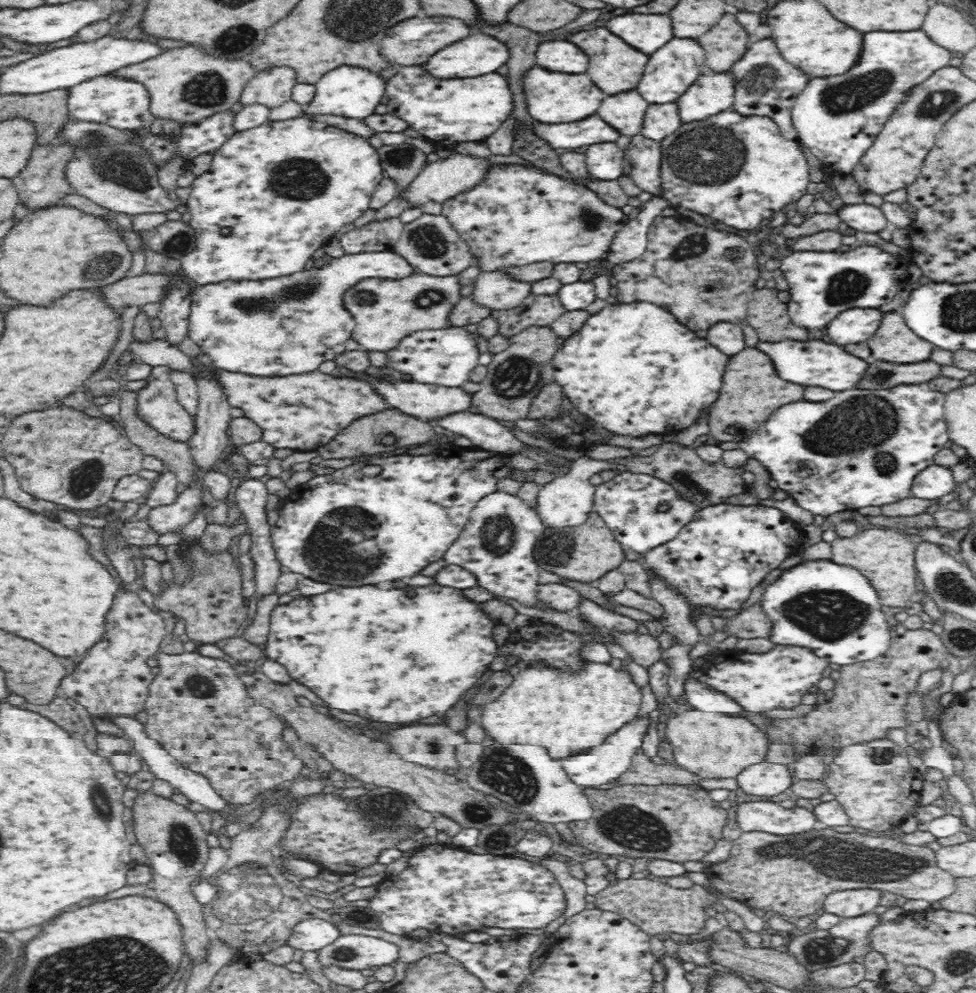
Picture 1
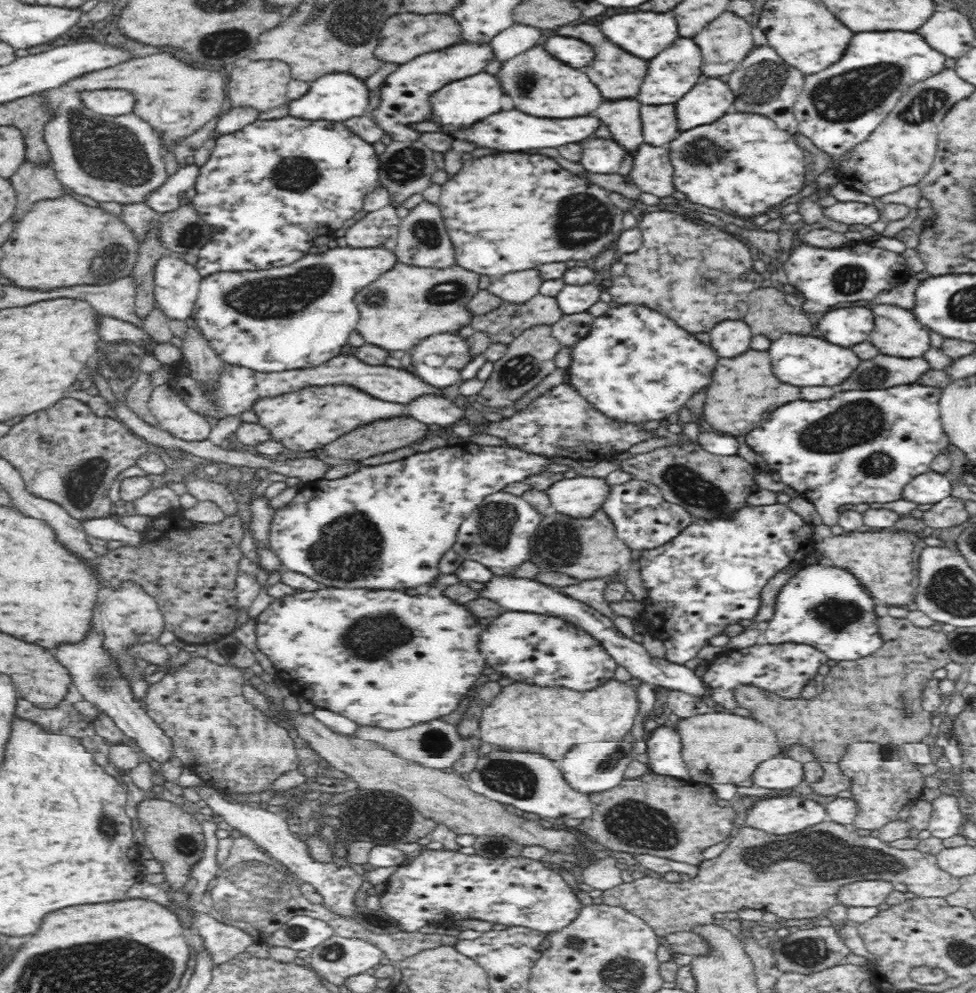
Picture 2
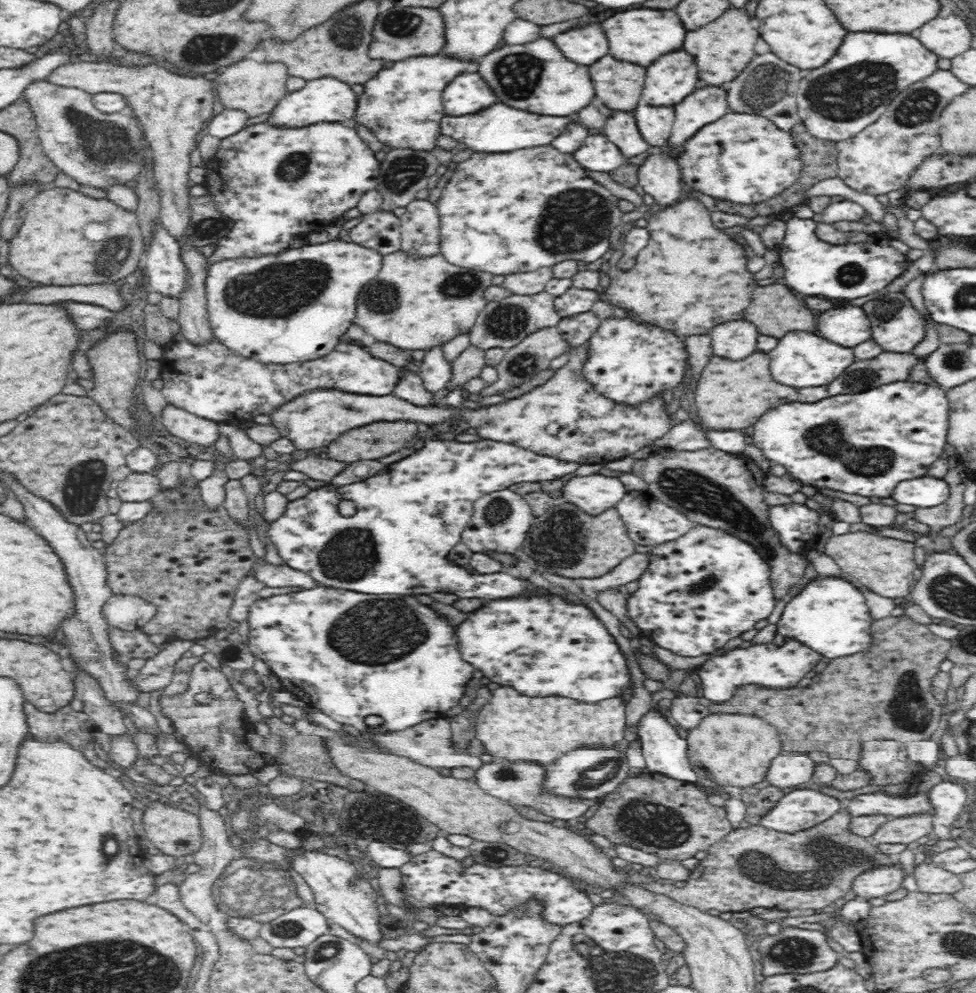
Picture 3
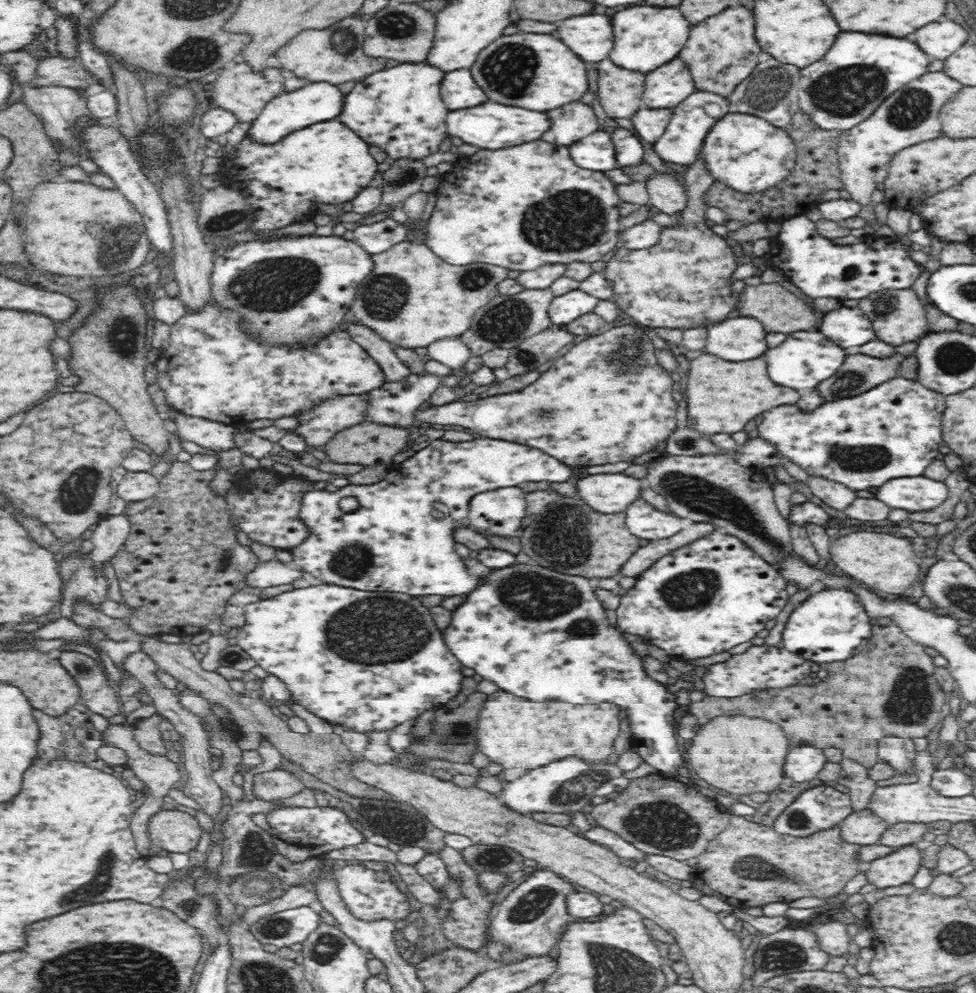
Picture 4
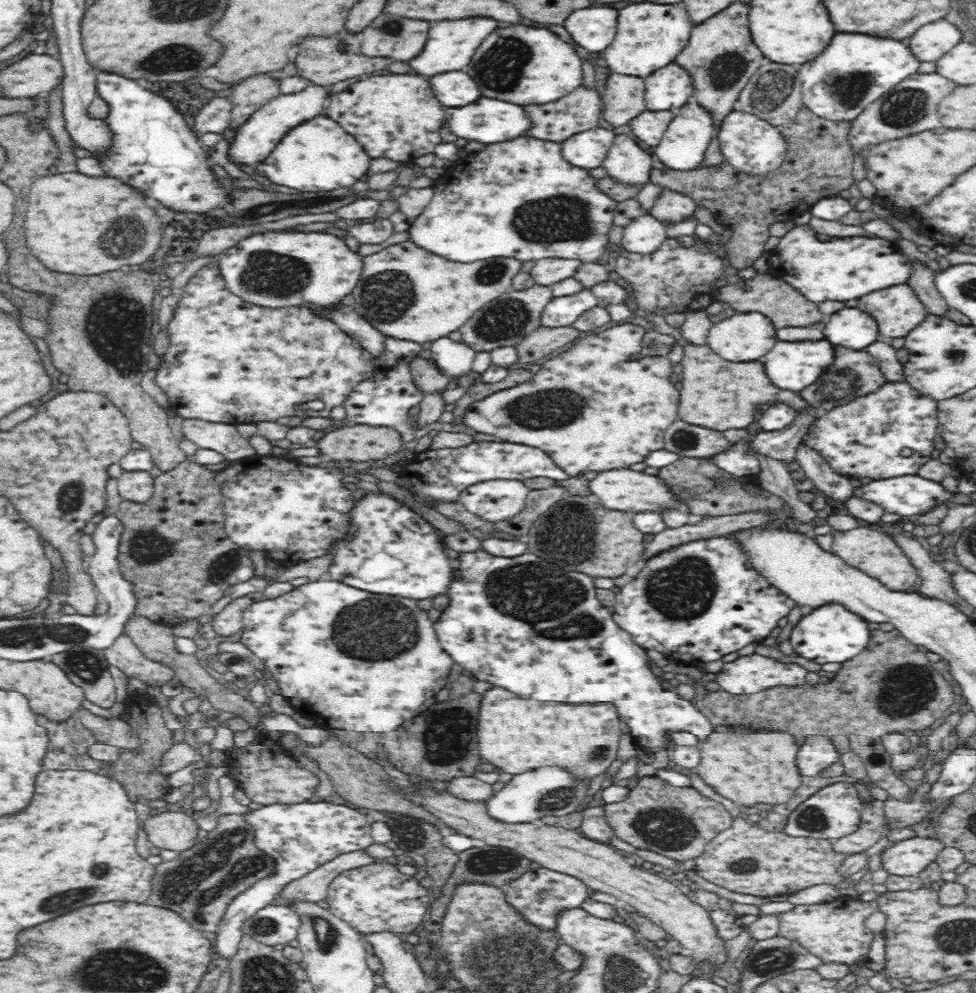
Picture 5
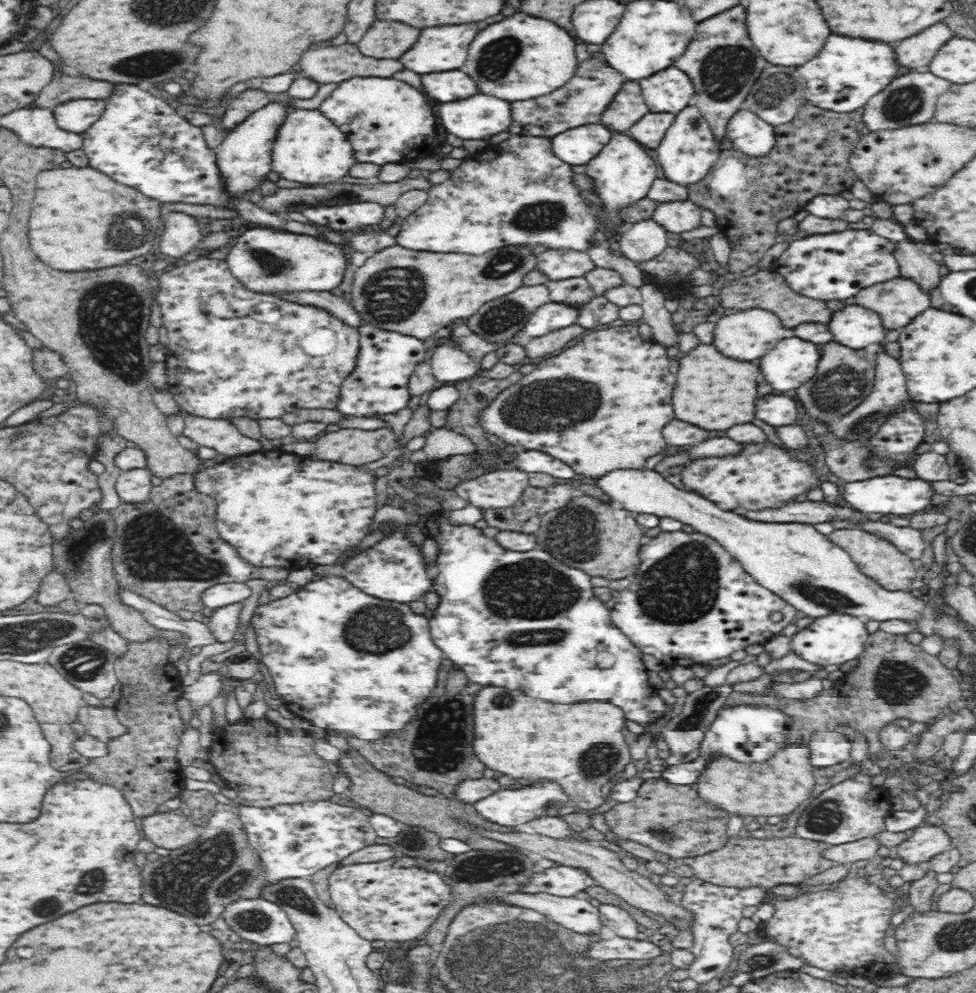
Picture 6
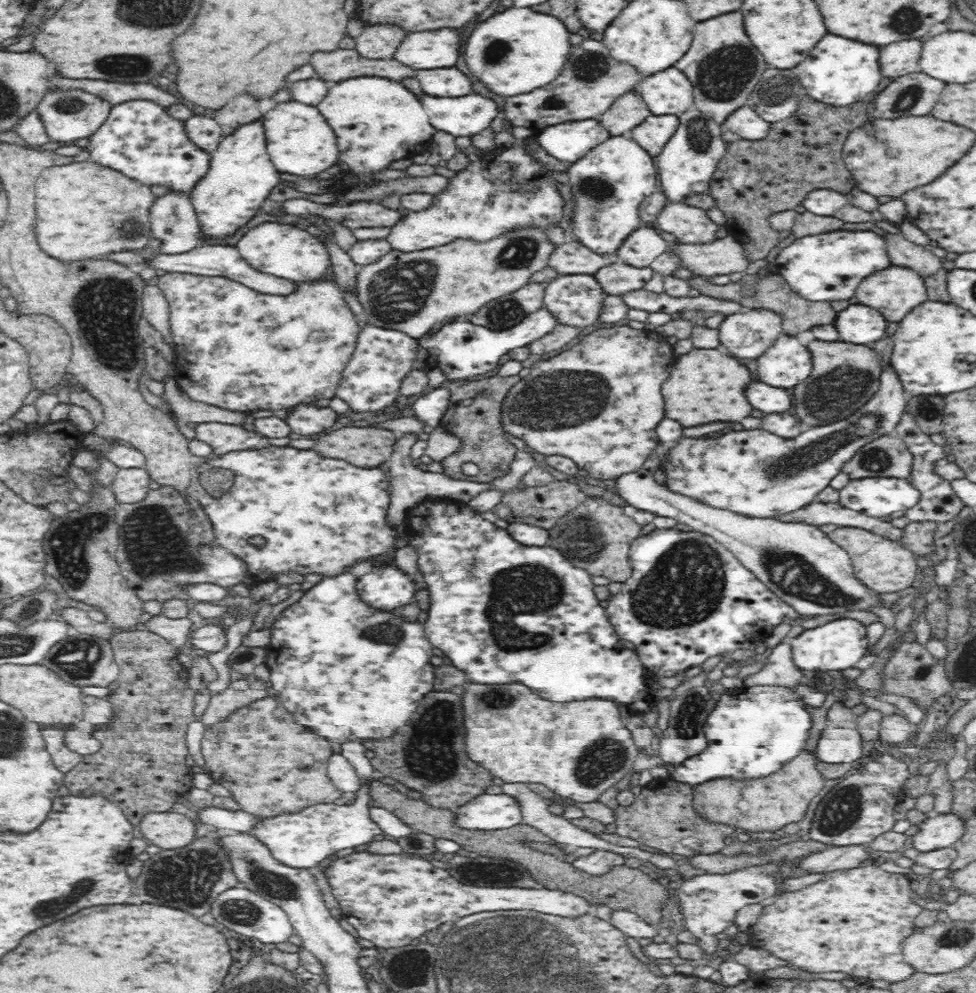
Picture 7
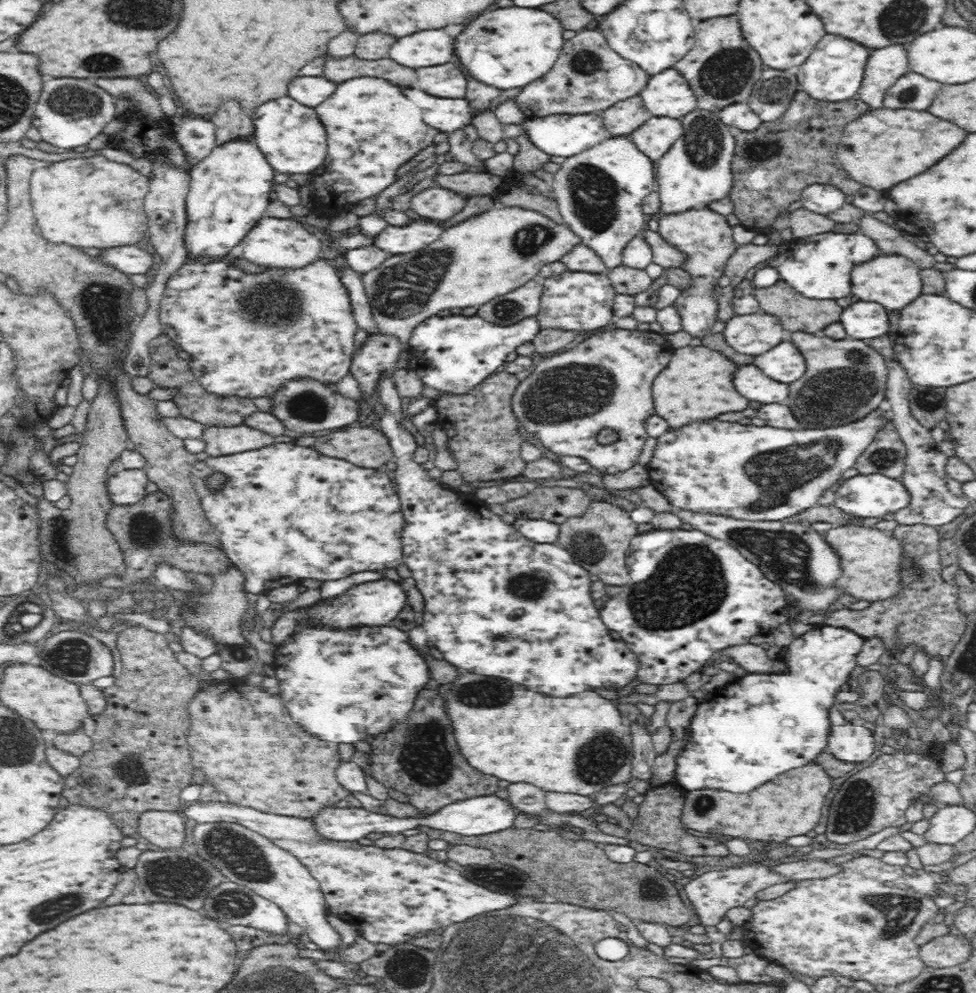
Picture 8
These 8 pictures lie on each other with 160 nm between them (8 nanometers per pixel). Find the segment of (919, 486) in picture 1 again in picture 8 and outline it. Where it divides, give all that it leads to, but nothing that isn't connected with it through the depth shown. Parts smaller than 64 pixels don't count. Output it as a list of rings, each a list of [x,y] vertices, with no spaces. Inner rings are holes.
[[[858,474],[840,481],[833,505],[853,517],[878,518],[900,511],[909,503],[910,493],[899,479],[888,478],[884,474]]]

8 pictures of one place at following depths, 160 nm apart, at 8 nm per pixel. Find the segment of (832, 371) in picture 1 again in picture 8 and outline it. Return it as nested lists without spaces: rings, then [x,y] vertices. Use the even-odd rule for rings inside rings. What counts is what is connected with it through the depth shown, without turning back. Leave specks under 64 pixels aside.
[[[780,342],[776,348],[768,350],[762,356],[754,358],[754,364],[770,378],[778,380],[784,384],[794,382],[799,379],[804,370],[806,362],[798,348],[790,342]]]

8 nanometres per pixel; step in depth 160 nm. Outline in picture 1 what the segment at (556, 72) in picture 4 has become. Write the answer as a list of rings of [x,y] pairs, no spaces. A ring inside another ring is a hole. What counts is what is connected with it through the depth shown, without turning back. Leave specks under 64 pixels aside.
[[[532,68],[528,70],[528,76],[524,76],[524,96],[530,116],[546,124],[584,120],[596,114],[600,102],[606,98],[606,94],[600,92],[586,74],[556,76],[556,72],[540,72],[540,68]]]

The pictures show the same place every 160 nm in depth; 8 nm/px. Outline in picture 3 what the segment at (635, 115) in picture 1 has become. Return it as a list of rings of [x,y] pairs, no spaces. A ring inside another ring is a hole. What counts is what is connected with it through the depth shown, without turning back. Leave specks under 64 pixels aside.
[[[616,112],[607,118],[604,132],[608,140],[620,149],[626,162],[652,147],[643,139],[636,126],[636,119],[628,112]]]

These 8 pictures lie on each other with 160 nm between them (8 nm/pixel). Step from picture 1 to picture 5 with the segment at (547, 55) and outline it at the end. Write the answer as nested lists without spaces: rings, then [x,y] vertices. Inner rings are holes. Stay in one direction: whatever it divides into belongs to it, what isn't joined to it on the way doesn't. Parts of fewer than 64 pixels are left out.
[[[584,8],[572,12],[564,26],[578,46],[588,52],[600,52],[610,46],[616,36],[616,16],[618,10],[614,8]]]

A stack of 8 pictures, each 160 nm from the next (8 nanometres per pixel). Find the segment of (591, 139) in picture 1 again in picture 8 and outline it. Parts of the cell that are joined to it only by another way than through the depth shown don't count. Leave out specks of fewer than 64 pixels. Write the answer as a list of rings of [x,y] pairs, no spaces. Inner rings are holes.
[[[408,88],[408,98],[424,112],[424,122],[441,132],[452,133],[471,123],[472,109],[466,100],[428,96],[422,90]]]

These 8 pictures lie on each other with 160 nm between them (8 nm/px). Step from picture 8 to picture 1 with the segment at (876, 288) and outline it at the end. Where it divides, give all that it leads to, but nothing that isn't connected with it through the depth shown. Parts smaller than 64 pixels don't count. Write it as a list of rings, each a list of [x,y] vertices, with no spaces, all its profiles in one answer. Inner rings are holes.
[[[896,312],[884,314],[884,324],[880,324],[880,332],[866,342],[876,360],[896,362],[896,364],[914,364],[930,358],[932,344],[924,344],[924,340],[916,340],[904,318]]]

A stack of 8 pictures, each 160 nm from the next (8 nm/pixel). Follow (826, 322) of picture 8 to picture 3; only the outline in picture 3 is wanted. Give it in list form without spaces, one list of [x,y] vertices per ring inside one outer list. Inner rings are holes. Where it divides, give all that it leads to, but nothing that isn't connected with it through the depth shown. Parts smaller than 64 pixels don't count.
[[[778,283],[772,284],[772,286],[765,285],[753,288],[752,300],[744,310],[744,318],[756,324],[760,335],[766,334],[766,336],[774,336],[774,338],[780,338],[792,330],[816,332],[814,314],[800,300],[796,300],[796,296],[792,294],[792,290],[788,286],[782,286]]]

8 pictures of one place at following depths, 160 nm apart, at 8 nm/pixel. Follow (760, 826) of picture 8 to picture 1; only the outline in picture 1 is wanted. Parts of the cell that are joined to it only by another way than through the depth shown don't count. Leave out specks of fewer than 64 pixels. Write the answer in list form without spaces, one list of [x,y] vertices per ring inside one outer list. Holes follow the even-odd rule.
[[[690,709],[665,721],[665,739],[673,748],[674,764],[684,766],[700,778],[736,778],[746,767],[766,760],[770,743],[767,735],[748,720],[726,716],[723,712]]]

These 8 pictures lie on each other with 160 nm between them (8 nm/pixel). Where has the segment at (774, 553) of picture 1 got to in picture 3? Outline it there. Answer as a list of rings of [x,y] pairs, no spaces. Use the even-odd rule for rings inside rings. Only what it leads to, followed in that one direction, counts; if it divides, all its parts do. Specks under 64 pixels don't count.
[[[790,503],[769,508],[770,522],[782,539],[782,545],[792,550],[814,542],[818,534],[820,514],[807,505]],[[698,524],[681,538],[652,547],[648,568],[637,581],[638,588],[634,590],[626,600],[626,608],[628,609],[626,615],[628,615],[628,619],[634,621],[634,624],[640,629],[643,636],[651,638],[658,646],[668,649],[680,656],[694,657],[719,652],[729,640],[741,636],[748,630],[752,630],[759,620],[768,618],[768,616],[772,614],[777,601],[775,596],[773,596],[770,567],[768,562],[761,556],[761,552],[748,544],[748,542],[739,540],[736,536],[731,536],[716,528],[709,528],[709,526]]]

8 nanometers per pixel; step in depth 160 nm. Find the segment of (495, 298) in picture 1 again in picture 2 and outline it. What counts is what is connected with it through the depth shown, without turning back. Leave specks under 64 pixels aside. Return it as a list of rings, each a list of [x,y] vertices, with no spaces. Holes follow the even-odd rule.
[[[522,270],[522,272],[506,273],[493,277],[487,288],[492,294],[499,296],[505,302],[526,303],[538,294],[542,280],[536,270]]]

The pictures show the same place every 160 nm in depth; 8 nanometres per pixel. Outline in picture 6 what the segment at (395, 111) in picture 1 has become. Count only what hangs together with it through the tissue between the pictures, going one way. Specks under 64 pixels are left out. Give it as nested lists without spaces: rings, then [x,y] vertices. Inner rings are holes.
[[[460,70],[434,72],[432,76],[422,76],[422,86],[432,98],[436,98],[440,102],[468,98],[468,96],[474,96],[478,92],[476,82]]]

